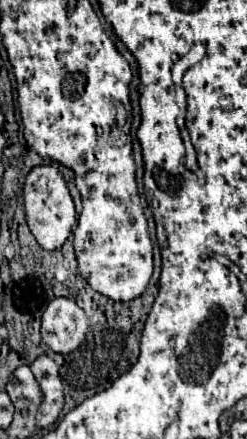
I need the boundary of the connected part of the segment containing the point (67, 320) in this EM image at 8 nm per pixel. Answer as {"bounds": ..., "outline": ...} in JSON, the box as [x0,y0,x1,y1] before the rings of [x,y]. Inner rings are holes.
{"bounds":[41,297,90,354],"outline":[[[56,297],[47,304],[41,318],[42,340],[60,354],[68,354],[78,348],[90,326],[84,310],[70,298]],[[70,328],[76,328],[78,342],[70,342]]]}

